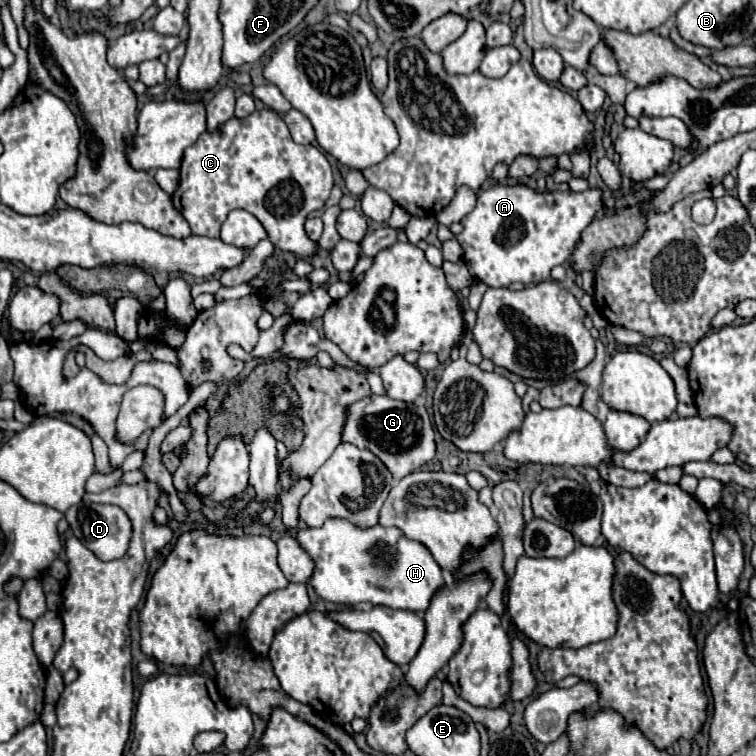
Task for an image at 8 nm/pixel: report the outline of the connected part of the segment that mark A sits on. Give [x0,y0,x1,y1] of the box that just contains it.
[456,184,602,288]

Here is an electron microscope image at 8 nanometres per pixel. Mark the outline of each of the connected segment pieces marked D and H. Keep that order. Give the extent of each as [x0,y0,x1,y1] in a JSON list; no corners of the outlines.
[[64,502,132,560],[296,518,444,612]]

